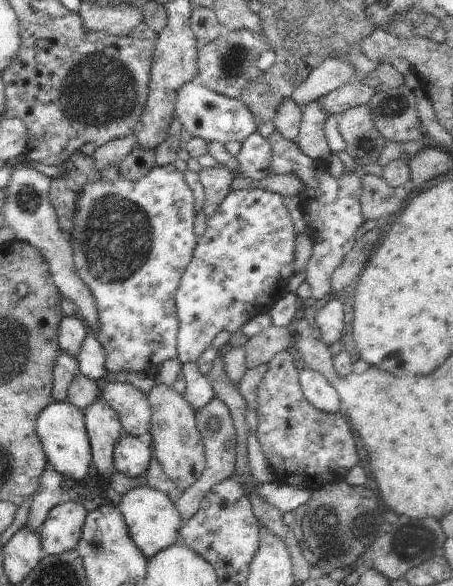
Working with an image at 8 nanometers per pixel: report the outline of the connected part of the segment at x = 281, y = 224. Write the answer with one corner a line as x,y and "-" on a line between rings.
264,189
237,190
226,196
206,221
206,232
198,238
193,259
182,275
175,298
179,318
177,359
182,364
195,363
219,332
237,331
256,315
268,313
276,302
286,296
290,277
293,276
297,236
282,198
282,195

